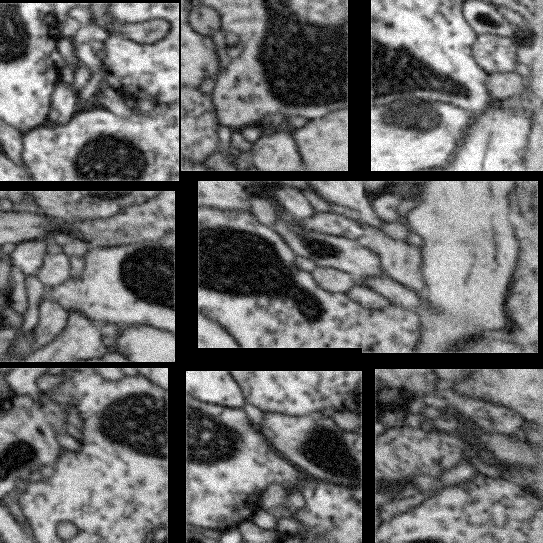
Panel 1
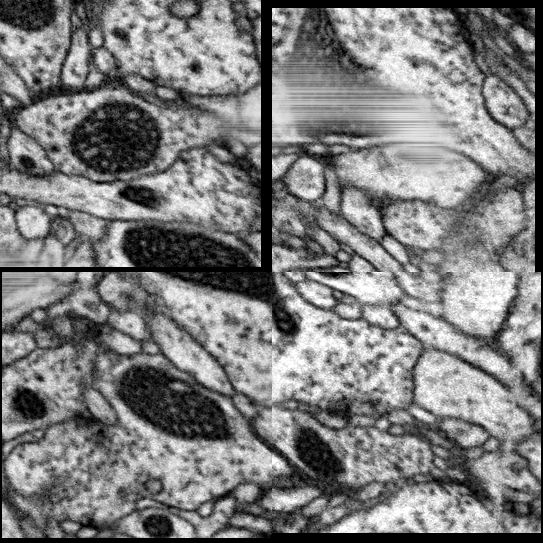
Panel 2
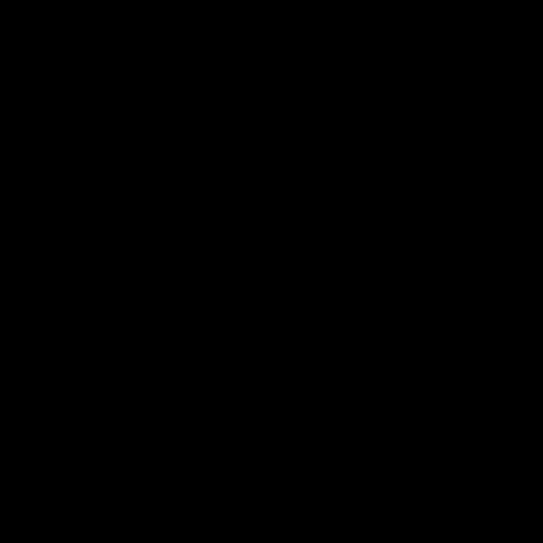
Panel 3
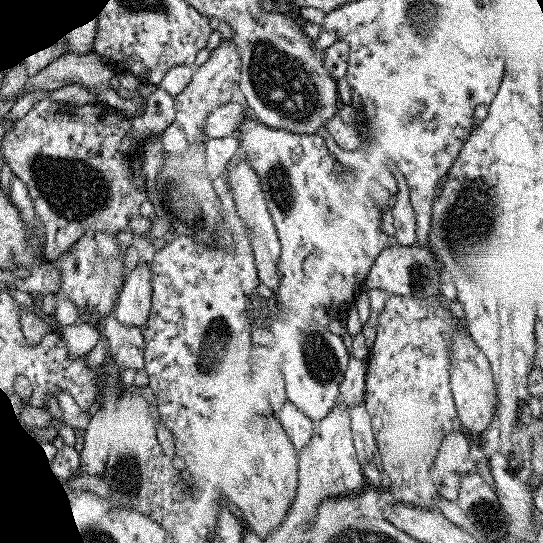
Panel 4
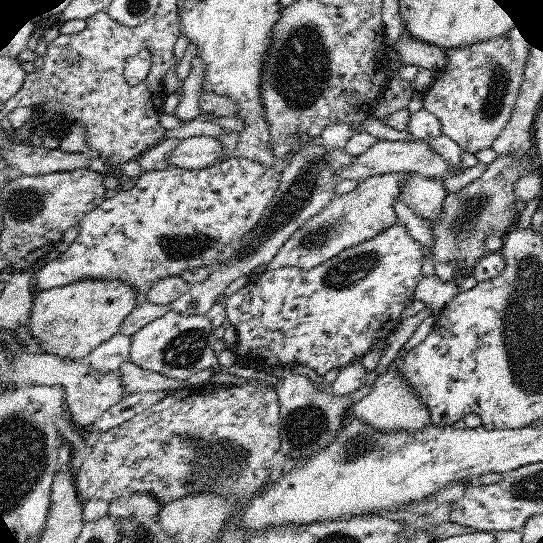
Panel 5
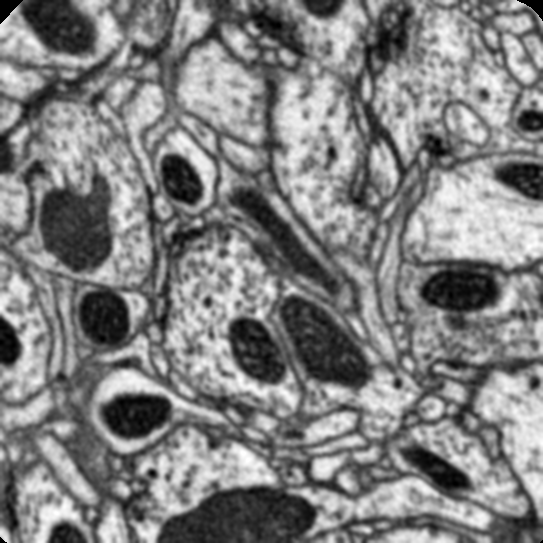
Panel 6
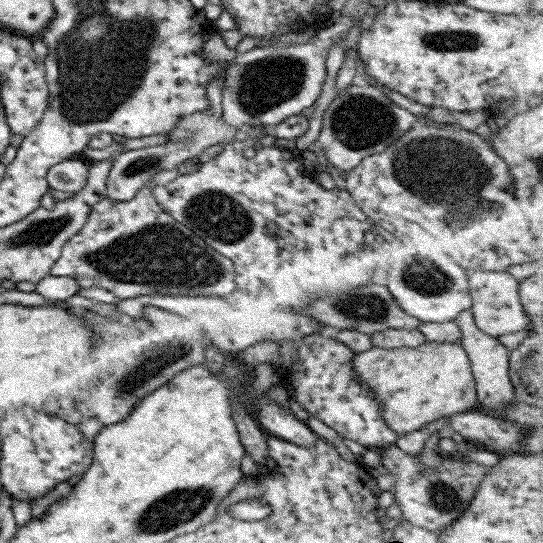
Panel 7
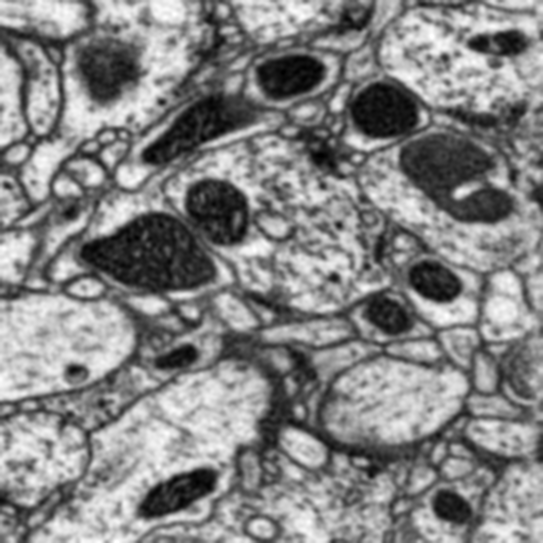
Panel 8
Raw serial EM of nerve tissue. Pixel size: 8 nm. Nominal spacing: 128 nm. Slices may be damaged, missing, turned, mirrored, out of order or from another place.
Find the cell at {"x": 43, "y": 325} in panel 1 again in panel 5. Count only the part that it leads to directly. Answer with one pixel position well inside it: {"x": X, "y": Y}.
{"x": 393, "y": 156}

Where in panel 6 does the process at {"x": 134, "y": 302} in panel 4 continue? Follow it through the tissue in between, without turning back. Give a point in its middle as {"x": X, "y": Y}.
{"x": 385, "y": 170}

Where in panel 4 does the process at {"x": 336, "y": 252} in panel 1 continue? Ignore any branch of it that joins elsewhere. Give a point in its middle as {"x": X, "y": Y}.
{"x": 313, "y": 374}

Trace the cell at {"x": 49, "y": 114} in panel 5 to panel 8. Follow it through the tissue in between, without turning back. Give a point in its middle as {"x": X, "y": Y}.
{"x": 307, "y": 505}

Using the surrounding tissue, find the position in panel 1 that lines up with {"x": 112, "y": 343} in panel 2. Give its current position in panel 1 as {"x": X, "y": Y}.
{"x": 109, "y": 376}

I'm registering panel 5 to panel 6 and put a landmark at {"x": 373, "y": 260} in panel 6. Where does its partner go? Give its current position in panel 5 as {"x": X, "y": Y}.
{"x": 264, "y": 170}

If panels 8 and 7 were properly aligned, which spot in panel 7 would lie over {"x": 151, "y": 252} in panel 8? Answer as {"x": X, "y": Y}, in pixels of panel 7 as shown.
{"x": 147, "y": 254}

